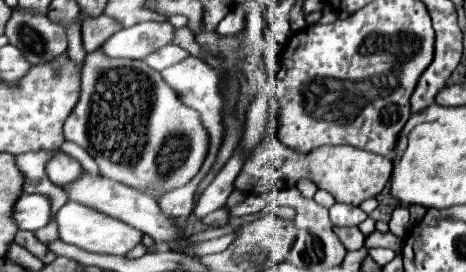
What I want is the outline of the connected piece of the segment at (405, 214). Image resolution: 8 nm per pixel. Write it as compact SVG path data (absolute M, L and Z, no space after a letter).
M397 206L397 208L393 210L393 214L391 214L389 230L391 230L395 236L405 238L405 234L409 232L409 228L411 228L411 224L409 224L409 210Z

